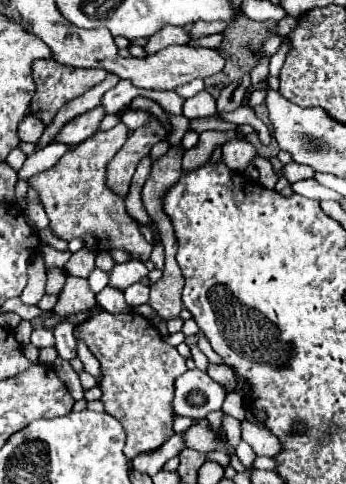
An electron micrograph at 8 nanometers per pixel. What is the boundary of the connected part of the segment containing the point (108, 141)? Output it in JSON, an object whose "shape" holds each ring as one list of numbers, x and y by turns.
{"shape":[[119,122,115,128,83,140,79,146,69,150,53,168,39,172,27,180,29,188,39,194,39,200,47,212,51,230,63,238,81,238,93,252,109,252,115,248,135,254,141,262,149,260,153,244,149,244,139,228,139,222,127,214,125,198,119,198,107,186,107,162,121,150,127,140,127,126]]}

